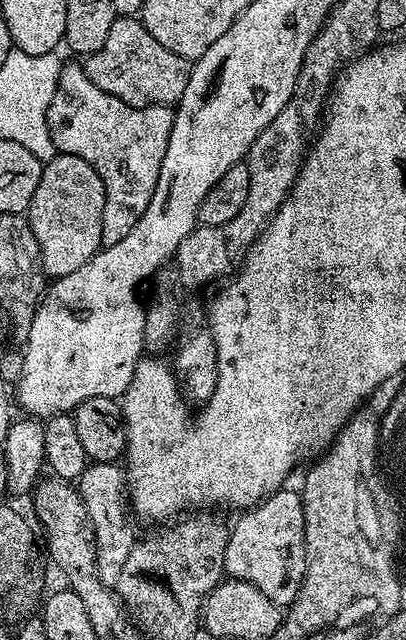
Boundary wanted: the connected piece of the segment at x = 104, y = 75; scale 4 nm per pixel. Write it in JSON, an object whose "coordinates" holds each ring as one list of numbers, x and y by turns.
{"coordinates":[[117,16,110,26,110,34,106,34,106,42,83,61,82,67,98,90,106,90,106,94,114,94,114,98,135,108,145,108,180,103,186,90,190,61,174,54,174,50,166,50,136,16]]}

